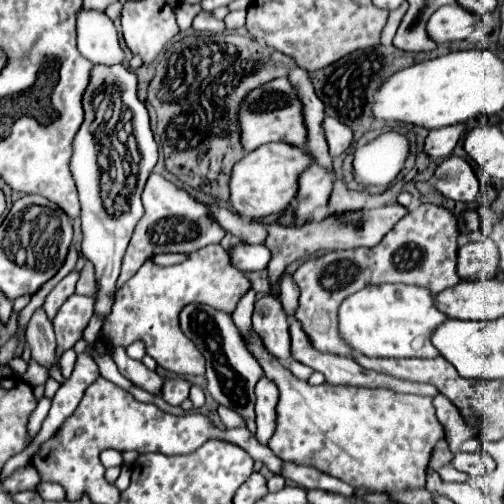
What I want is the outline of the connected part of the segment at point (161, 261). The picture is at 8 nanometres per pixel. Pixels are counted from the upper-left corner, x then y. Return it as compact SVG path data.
M158 254L158 256L152 258L152 262L158 264L158 266L170 266L170 264L176 264L176 262L182 262L182 260L186 260L184 254Z

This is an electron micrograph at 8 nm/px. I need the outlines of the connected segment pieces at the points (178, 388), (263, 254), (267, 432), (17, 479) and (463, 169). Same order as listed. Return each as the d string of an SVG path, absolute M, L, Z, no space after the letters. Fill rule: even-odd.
M166 380L162 388L162 398L170 406L180 406L188 398L188 390L190 390L190 382L186 380Z
M240 242L234 248L230 248L228 256L230 256L230 264L242 272L264 270L270 262L270 250L266 246L252 246L246 242Z
M266 376L256 384L256 440L260 444L268 444L268 440L274 434L276 426L276 400L278 400L278 388L274 382L270 382Z
M26 464L22 468L16 468L8 478L4 478L2 490L8 494L16 494L22 490L34 490L38 482L40 482L40 474L36 472L36 468Z
M458 156L440 162L434 172L434 186L442 196L465 203L474 202L480 188L472 166Z

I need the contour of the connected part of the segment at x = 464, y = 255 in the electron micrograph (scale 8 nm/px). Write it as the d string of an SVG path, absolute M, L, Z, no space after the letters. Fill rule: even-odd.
M490 238L480 242L466 242L458 248L458 276L468 278L480 274L484 278L494 278L498 272L498 252Z

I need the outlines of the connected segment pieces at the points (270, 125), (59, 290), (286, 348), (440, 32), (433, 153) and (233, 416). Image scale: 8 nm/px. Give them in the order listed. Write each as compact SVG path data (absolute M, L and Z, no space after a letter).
M276 78L268 84L262 84L246 94L244 104L240 104L240 144L244 152L252 152L254 148L268 142L286 142L294 146L306 144L306 126L302 120L302 106L296 96L296 90L288 82L288 78Z
M70 272L68 276L64 276L64 278L50 290L50 294L46 296L44 306L42 306L50 320L54 320L58 308L60 308L60 306L74 294L74 286L76 286L76 282L78 282L78 272Z
M270 294L256 302L252 328L260 332L260 338L270 354L274 354L280 360L290 360L290 324L276 296Z
M460 4L438 8L428 20L428 36L436 44L468 38L478 28L478 16L464 10Z
M464 124L430 130L430 134L424 140L424 154L432 160L446 158L454 150L456 142L462 138L462 132L464 132Z
M220 406L218 408L218 414L220 414L220 418L222 418L222 422L224 422L226 428L244 428L246 426L246 422L236 412L232 412L226 406Z

